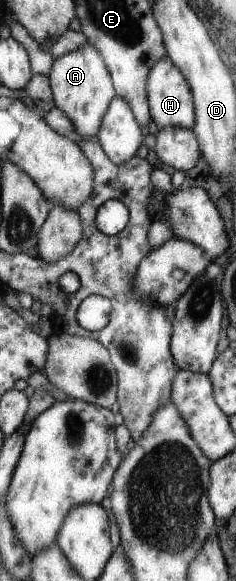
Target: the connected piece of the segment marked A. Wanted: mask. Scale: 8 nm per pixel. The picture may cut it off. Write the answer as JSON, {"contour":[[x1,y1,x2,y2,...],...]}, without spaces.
{"contour":[[89,43,56,57,48,71,54,107,69,118,79,138,95,138,104,113,114,96,112,81,97,50]]}

